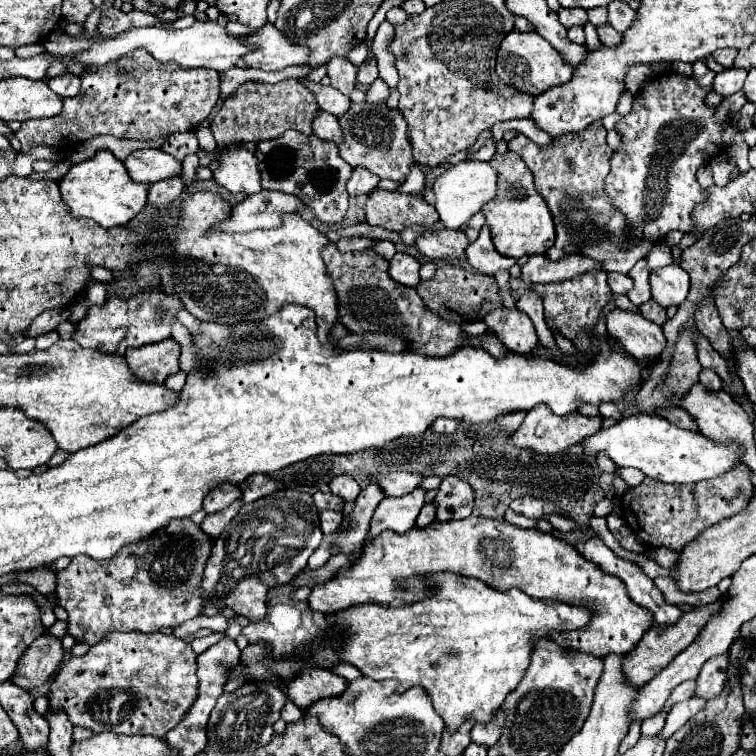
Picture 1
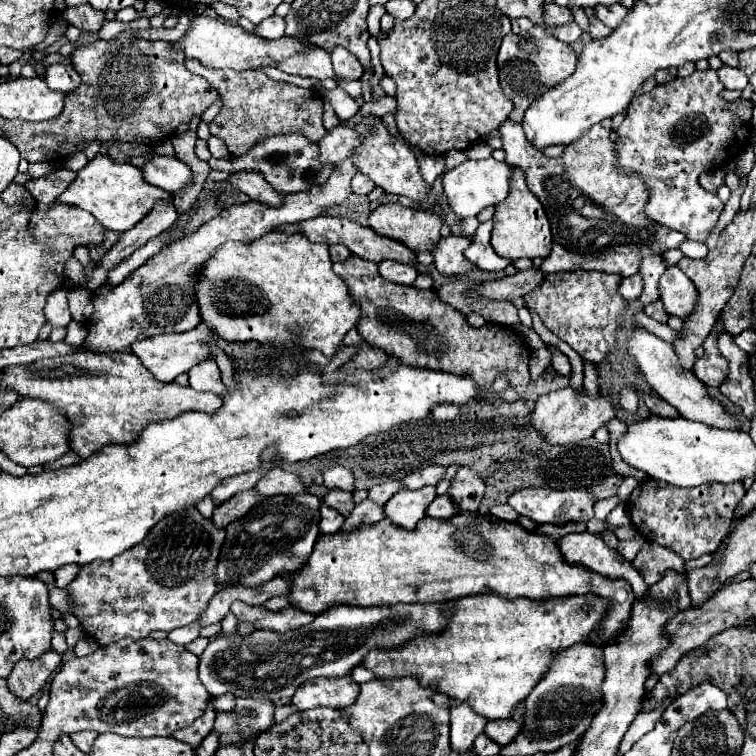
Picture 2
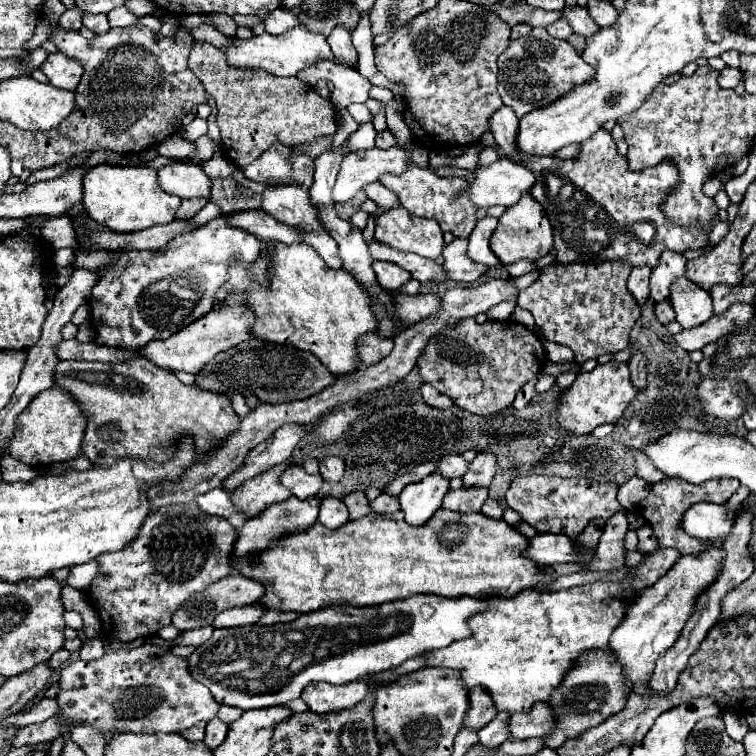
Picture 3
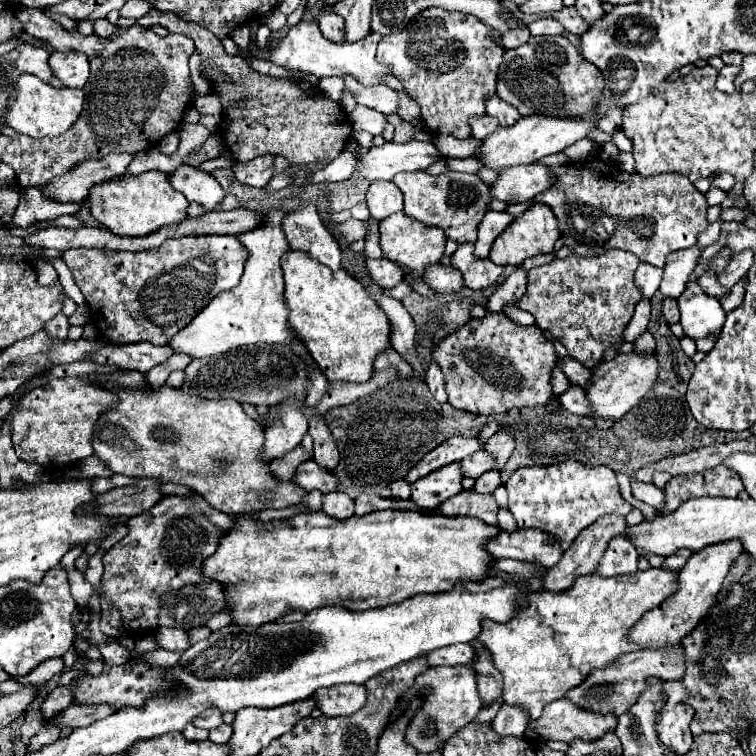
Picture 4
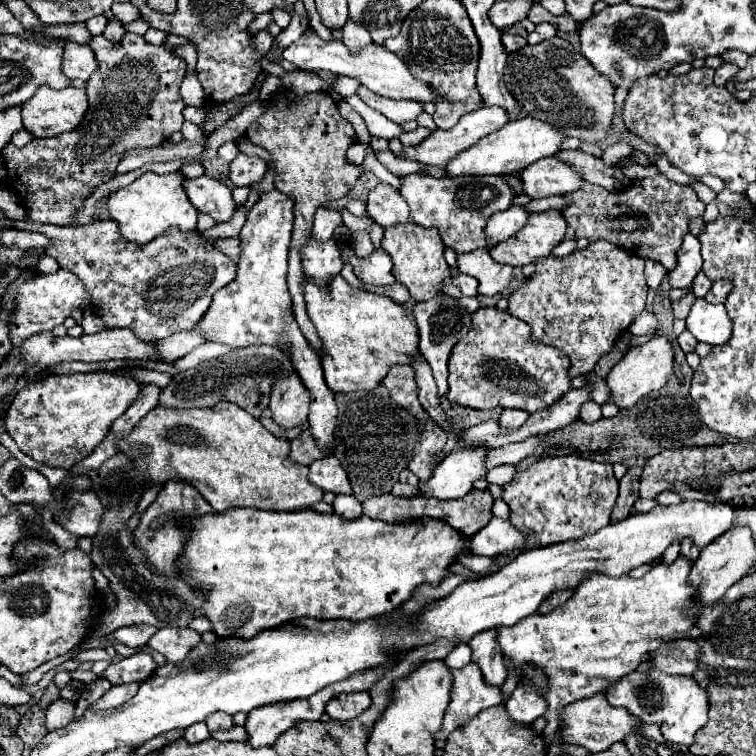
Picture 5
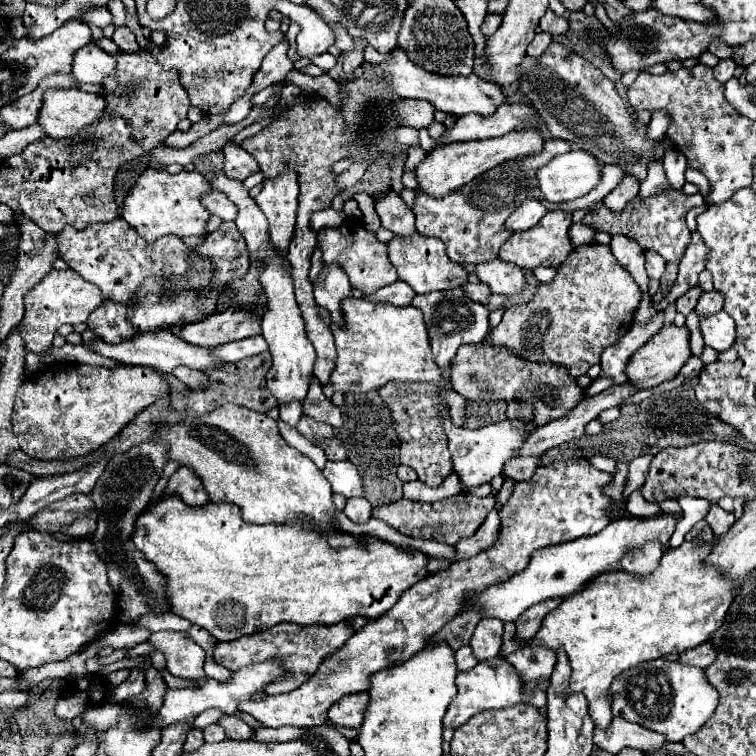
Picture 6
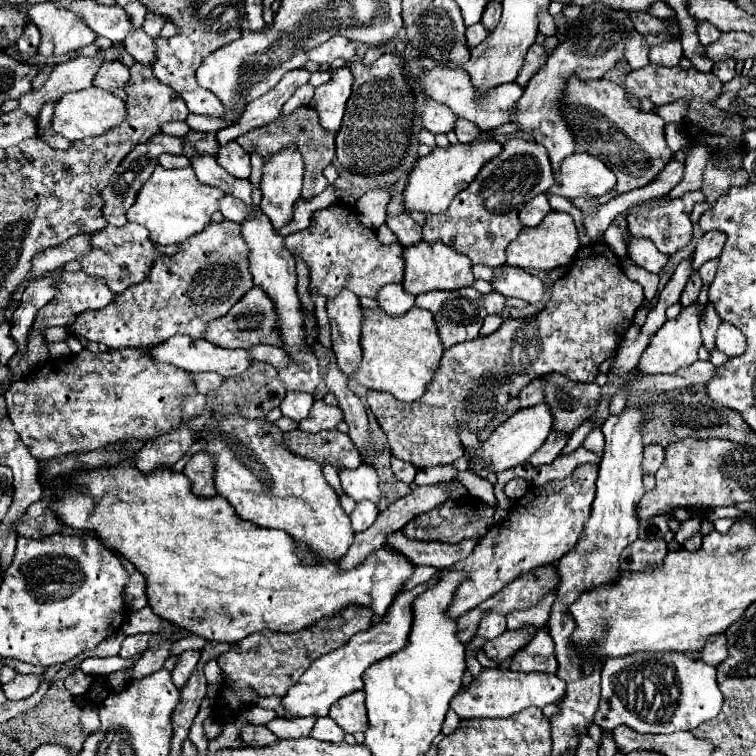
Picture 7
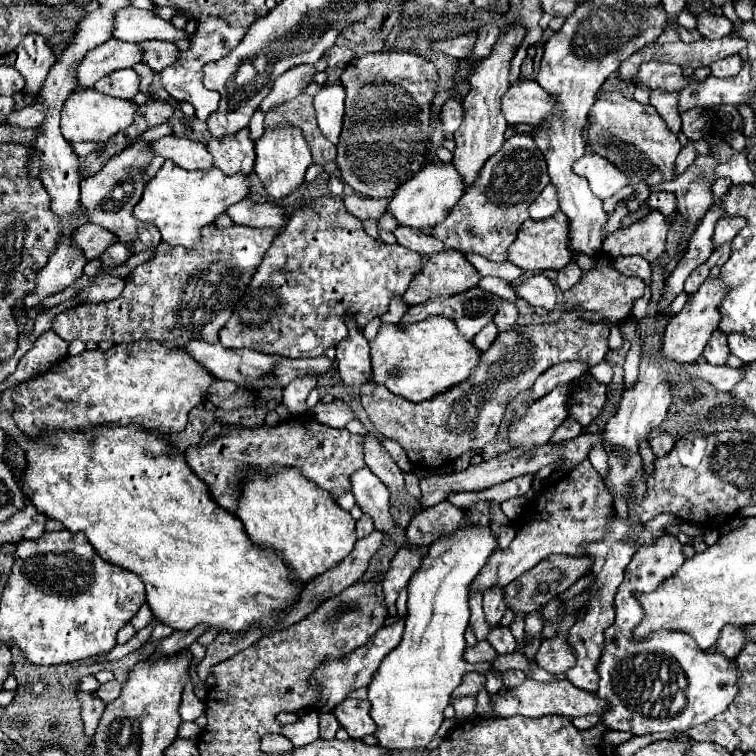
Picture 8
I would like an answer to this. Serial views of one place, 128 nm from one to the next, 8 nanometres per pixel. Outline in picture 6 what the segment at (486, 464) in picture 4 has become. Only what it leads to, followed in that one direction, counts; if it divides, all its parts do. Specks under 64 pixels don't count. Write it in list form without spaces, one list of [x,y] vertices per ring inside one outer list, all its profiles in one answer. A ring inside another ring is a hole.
[[[622,384],[616,388],[608,388],[600,396],[594,396],[592,400],[582,400],[564,418],[558,418],[544,426],[538,426],[534,430],[534,434],[526,438],[518,456],[538,456],[538,454],[544,454],[548,448],[554,448],[564,442],[570,442],[574,438],[580,438],[590,420],[594,420],[606,408],[620,406],[622,400],[630,398],[632,394],[634,392],[626,384]]]

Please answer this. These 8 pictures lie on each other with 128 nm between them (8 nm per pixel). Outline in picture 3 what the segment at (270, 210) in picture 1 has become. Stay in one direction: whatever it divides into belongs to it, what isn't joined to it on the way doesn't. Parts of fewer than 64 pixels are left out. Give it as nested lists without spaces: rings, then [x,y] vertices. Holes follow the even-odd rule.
[[[370,148],[352,152],[352,156],[344,158],[344,164],[338,172],[336,184],[334,184],[334,202],[346,202],[354,198],[354,194],[370,182],[376,182],[378,176],[392,172],[400,174],[408,166],[410,158],[400,148]],[[220,214],[218,218],[210,220],[208,224],[180,234],[174,240],[170,240],[164,248],[160,250],[132,250],[128,254],[122,254],[114,264],[110,264],[110,256],[106,250],[102,252],[75,252],[75,260],[72,263],[74,268],[88,268],[88,270],[98,270],[100,272],[100,282],[92,290],[90,298],[90,324],[96,332],[94,342],[100,346],[110,346],[110,348],[126,348],[126,350],[138,350],[146,342],[158,338],[168,338],[194,320],[202,318],[212,310],[212,296],[214,292],[226,282],[226,266],[230,262],[252,262],[258,258],[262,244],[258,236],[230,226],[228,224],[228,214]]]

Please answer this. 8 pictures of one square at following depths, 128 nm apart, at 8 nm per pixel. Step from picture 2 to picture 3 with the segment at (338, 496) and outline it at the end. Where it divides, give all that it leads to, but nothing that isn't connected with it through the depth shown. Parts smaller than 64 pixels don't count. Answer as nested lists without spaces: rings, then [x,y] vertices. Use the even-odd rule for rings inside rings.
[[[354,490],[350,494],[346,494],[342,498],[342,502],[348,506],[348,512],[350,512],[350,520],[356,520],[356,518],[362,518],[366,514],[370,514],[370,508],[368,508],[368,500],[364,496],[364,492],[360,490]]]

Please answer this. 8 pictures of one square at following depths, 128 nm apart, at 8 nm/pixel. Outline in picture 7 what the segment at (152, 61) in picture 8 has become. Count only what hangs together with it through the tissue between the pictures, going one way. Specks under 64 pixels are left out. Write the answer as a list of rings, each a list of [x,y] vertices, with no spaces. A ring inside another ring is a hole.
[[[144,30],[130,32],[128,38],[122,42],[124,50],[140,64],[152,64],[152,38],[144,34]]]

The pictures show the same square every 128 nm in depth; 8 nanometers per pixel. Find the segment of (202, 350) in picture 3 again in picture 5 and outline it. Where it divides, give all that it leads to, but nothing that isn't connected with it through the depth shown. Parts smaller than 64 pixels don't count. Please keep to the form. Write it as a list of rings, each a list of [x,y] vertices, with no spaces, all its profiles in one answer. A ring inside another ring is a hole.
[[[270,190],[260,196],[260,200],[250,210],[248,220],[238,234],[240,260],[236,278],[214,294],[208,312],[192,330],[200,332],[206,338],[206,342],[218,342],[232,348],[270,344],[288,352],[300,380],[310,392],[310,414],[308,414],[310,432],[322,452],[332,452],[334,450],[332,432],[336,426],[336,412],[338,412],[334,392],[326,386],[320,358],[310,348],[308,340],[304,338],[294,318],[292,300],[286,286],[288,252],[292,242],[292,220],[294,220],[292,198],[288,194],[280,190]]]

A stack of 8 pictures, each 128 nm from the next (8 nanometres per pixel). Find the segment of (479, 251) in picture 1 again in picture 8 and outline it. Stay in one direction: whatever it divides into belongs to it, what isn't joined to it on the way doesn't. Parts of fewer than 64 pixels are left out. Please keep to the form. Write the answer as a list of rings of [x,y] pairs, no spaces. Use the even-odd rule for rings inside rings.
[[[548,184],[542,194],[528,206],[528,214],[532,220],[544,220],[552,216],[558,210],[558,198],[556,198],[556,188]]]

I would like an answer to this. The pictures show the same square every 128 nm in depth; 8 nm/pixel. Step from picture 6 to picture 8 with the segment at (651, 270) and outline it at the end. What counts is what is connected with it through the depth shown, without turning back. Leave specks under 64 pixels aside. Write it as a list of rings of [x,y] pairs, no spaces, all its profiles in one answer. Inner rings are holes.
[[[650,212],[646,218],[634,222],[626,230],[616,230],[610,234],[602,250],[610,256],[642,256],[649,263],[658,260],[666,250],[666,232],[668,224],[660,212]]]

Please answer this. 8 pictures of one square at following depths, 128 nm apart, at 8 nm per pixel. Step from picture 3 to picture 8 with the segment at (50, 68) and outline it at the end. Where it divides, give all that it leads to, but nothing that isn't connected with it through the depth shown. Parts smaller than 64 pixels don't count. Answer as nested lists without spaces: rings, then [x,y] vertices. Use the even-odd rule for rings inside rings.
[[[124,68],[124,70],[114,70],[110,74],[106,74],[104,78],[100,78],[94,88],[102,94],[108,96],[116,96],[116,98],[124,98],[130,100],[134,94],[138,94],[140,90],[140,78],[132,68]]]

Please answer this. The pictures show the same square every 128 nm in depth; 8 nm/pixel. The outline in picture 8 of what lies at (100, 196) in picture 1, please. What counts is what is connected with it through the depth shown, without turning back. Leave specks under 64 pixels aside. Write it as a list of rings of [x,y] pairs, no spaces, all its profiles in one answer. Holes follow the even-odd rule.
[[[166,160],[154,178],[146,182],[142,200],[134,206],[134,218],[154,224],[166,244],[194,248],[196,240],[200,240],[200,228],[212,224],[230,204],[248,196],[248,186],[250,182],[244,174],[226,176],[218,168],[212,168],[210,172],[190,172],[176,166],[172,160]]]

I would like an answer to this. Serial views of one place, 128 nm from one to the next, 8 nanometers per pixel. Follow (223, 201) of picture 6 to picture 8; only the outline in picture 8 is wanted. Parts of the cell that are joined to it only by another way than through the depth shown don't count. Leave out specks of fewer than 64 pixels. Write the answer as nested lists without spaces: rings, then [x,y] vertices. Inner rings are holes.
[[[248,196],[232,204],[232,208],[228,208],[226,214],[232,218],[232,222],[252,228],[268,228],[268,226],[282,228],[284,224],[284,206],[276,206],[270,202],[258,204]]]

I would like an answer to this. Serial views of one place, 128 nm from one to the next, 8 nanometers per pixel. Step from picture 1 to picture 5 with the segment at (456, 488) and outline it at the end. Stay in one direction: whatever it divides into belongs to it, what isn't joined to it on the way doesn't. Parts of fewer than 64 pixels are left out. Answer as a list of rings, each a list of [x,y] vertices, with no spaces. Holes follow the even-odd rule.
[[[504,410],[498,424],[504,432],[510,432],[510,430],[518,430],[520,424],[524,424],[528,420],[528,412],[524,410]]]

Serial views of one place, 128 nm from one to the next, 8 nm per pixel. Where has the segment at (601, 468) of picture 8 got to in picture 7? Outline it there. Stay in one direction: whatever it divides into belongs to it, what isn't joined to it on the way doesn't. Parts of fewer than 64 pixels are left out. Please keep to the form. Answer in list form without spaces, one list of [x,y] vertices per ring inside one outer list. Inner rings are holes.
[[[594,428],[588,436],[586,436],[586,440],[584,440],[584,444],[582,444],[586,450],[592,450],[594,454],[600,454],[602,456],[602,448],[604,448],[604,434],[602,434],[602,430],[600,428]]]

